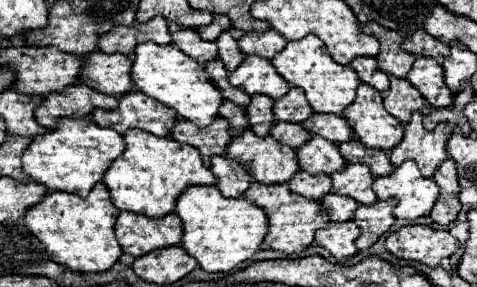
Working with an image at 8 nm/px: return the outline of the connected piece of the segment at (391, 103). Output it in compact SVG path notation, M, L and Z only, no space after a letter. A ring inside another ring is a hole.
M391 77L391 87L383 97L383 105L401 123L409 123L411 113L413 111L425 113L429 103L425 101L425 97L413 85L409 85L407 79Z

